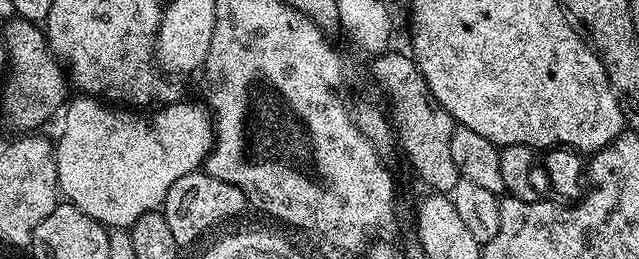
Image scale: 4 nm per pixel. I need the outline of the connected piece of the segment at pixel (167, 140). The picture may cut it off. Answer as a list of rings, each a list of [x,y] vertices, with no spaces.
[[[95,97],[75,98],[79,99],[72,98],[66,104],[67,116],[63,119],[59,140],[56,138],[53,143],[59,189],[66,202],[108,229],[129,229],[137,217],[160,210],[173,181],[185,177],[190,171],[200,170],[206,164],[207,155],[215,143],[211,113],[202,102],[168,103],[147,114],[120,109]]]

